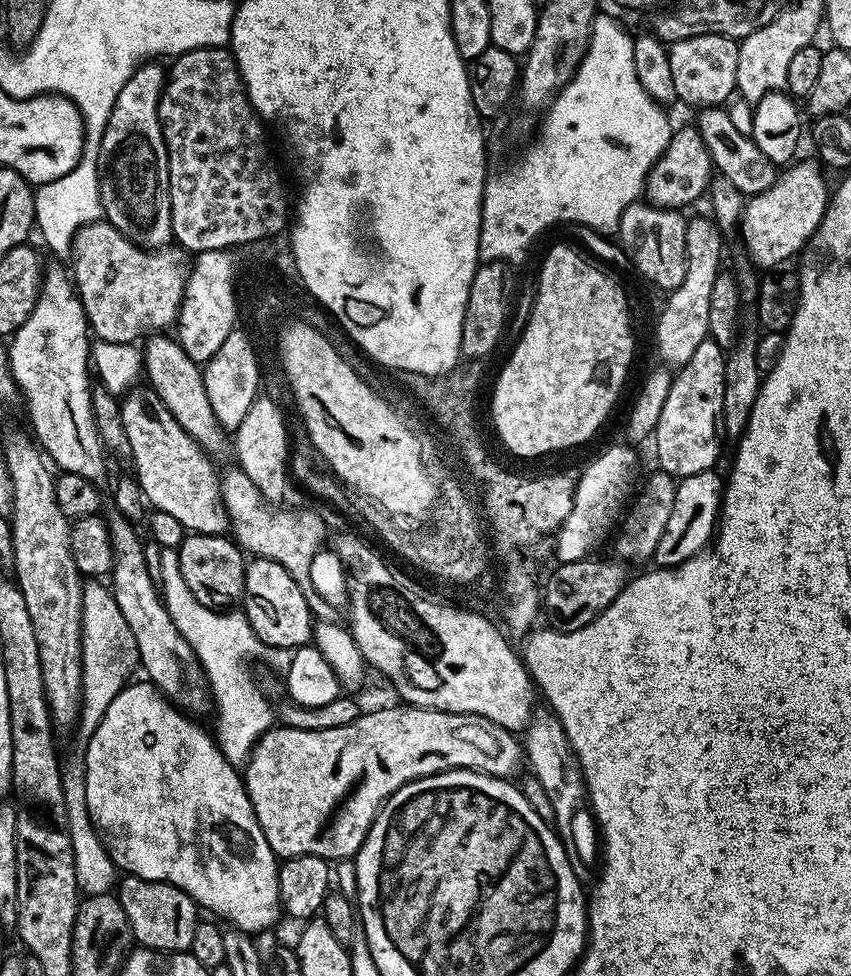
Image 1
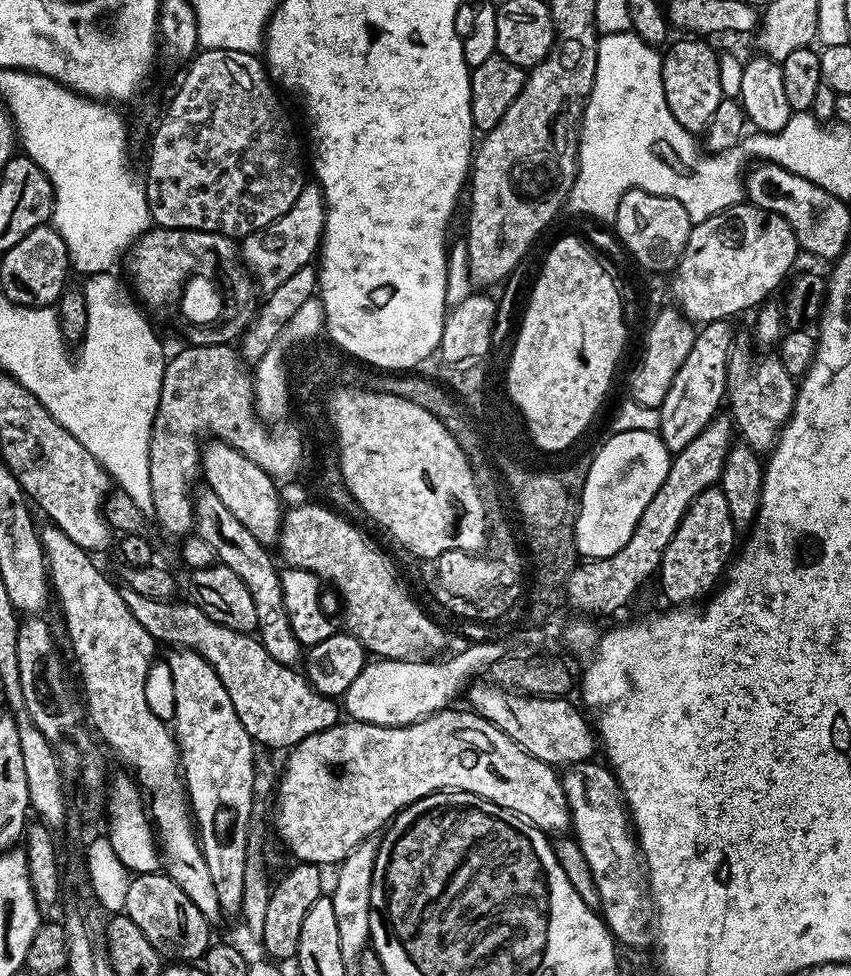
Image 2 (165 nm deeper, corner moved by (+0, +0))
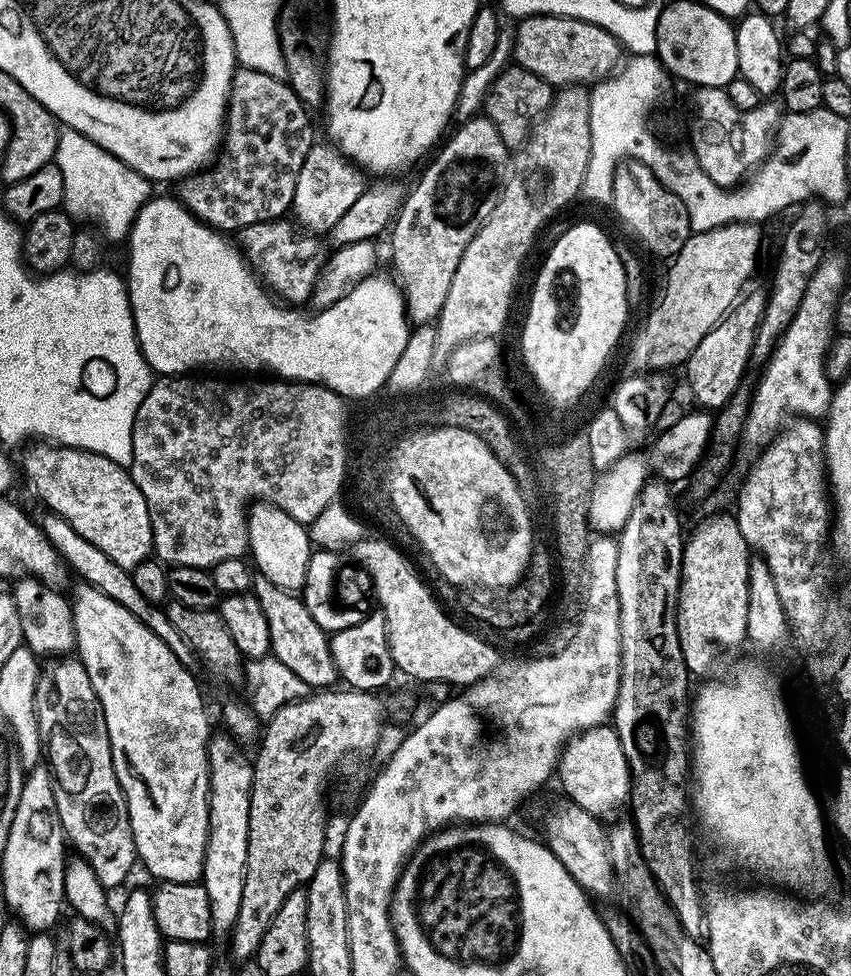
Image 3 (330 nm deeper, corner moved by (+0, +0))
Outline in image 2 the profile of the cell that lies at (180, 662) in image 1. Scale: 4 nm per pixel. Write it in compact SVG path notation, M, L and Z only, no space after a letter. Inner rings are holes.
M177 648L169 651L168 676L172 679L172 720L176 746L180 749L180 766L186 795L198 829L200 849L206 858L206 867L210 869L214 886L218 889L220 911L225 917L240 916L242 906L242 882L246 882L246 846L248 845L248 827L252 821L252 795L254 794L254 766L258 755L246 726L234 711L234 702L222 686L222 678L189 648Z

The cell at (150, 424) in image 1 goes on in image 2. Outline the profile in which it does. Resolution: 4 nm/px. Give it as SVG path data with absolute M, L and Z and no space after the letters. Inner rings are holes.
M207 490L201 492L201 496L197 495L194 500L195 531L202 538L206 538L206 542L210 542L210 546L214 546L217 561L225 564L230 570L234 570L234 574L238 574L238 578L242 578L242 582L246 582L246 590L250 590L250 598L254 598L254 610L258 613L255 635L262 642L266 654L270 654L270 658L274 658L274 662L282 662L289 666L299 665L299 660L300 663L302 660L302 645L294 636L294 630L290 630L286 602L282 600L280 568L272 561L272 556L268 553L271 551L262 542L258 542L258 538L254 538L254 534L250 534L250 530L246 530L246 526L242 526L242 522L238 522L238 518L234 518L234 514L230 514L230 510L226 510L226 506L219 500L218 494Z

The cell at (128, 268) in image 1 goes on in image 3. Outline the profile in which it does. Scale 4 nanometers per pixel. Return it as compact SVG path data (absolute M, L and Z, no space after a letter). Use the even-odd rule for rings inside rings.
M288 218L267 220L266 222L254 222L254 226L246 226L245 228L241 228L238 233L238 247L240 251L243 252L244 259L248 261L249 268L251 268L253 273L255 273L255 275L258 277L259 283L261 280L261 282L264 283L265 286L268 287L269 290L272 291L278 299L285 300L285 302L288 303L285 305L296 306L292 304L307 305L309 303L309 300L312 297L312 292L315 290L315 284L319 280L320 272L323 271L324 265L326 263L326 251L324 252L325 245L322 243L321 237L319 235L311 235L308 232L301 230L295 223L293 223L291 219L288 221Z

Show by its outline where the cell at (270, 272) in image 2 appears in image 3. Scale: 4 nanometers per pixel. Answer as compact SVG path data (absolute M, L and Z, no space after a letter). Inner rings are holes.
M328 142L313 143L302 169L298 172L298 181L292 199L292 212L301 229L311 235L324 236L333 228L338 219L354 206L368 187L365 173L352 161L341 155L335 145Z

